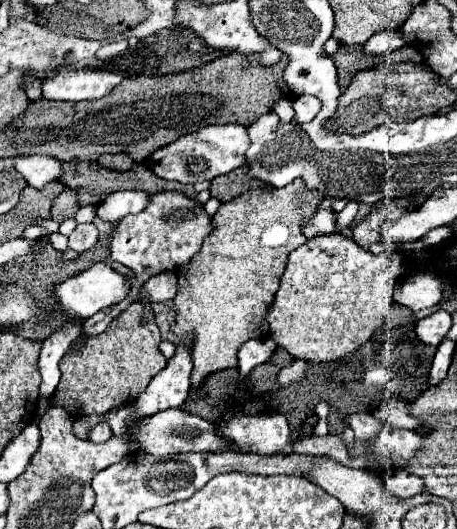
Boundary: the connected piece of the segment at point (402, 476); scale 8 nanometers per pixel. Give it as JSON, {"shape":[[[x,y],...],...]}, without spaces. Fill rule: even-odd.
{"shape":[[[397,471],[393,477],[389,477],[385,481],[385,487],[391,495],[395,497],[413,497],[417,493],[423,491],[423,479],[417,477],[417,475],[411,475],[411,473],[405,473],[405,471]]]}

